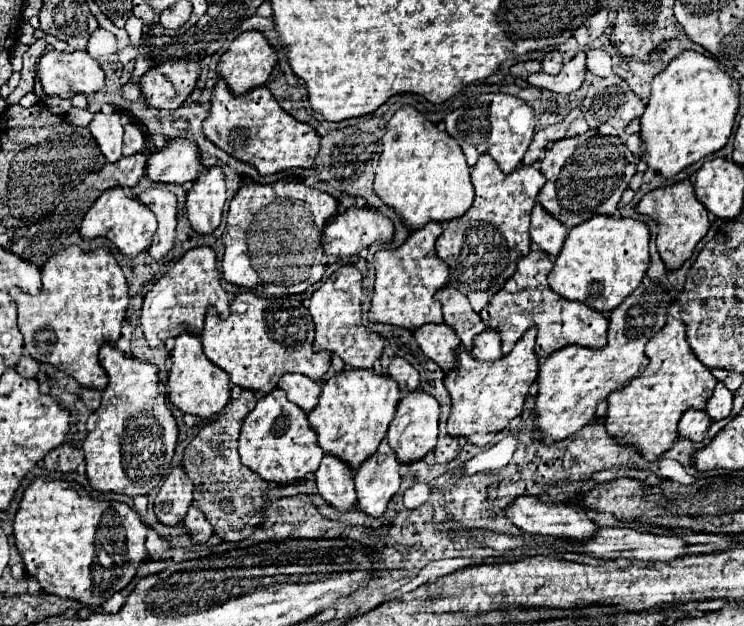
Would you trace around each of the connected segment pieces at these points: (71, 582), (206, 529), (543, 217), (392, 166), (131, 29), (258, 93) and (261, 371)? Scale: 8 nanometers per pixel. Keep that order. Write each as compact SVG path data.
M45 477L31 479L13 521L13 535L17 549L23 557L25 571L39 581L45 593L77 599L87 605L101 605L107 597L129 585L129 581L137 571L137 565L147 557L145 551L147 529L149 527L127 503L93 499L75 481L65 479L47 481Z
M191 505L185 519L183 519L185 531L193 537L193 543L205 543L213 535L213 527L205 515L201 515L197 505Z
M539 203L531 211L531 241L549 255L557 255L567 237L567 227L553 219Z
M403 105L389 121L383 137L383 151L375 169L375 193L393 207L409 229L419 229L429 221L449 221L461 217L473 203L475 191L469 177L469 165L455 139L435 123Z
M129 17L127 19L127 23L125 23L125 29L127 29L127 33L129 33L129 37L131 37L131 43L133 43L133 47L135 49L139 49L141 47L141 19L137 19L137 17Z
M219 79L213 89L211 111L203 129L209 141L235 159L255 165L259 175L279 173L289 167L313 167L315 155L319 153L317 131L283 111L267 87L253 87L243 95L235 95L229 85Z
M239 293L231 303L231 313L227 319L221 319L215 307L209 307L205 317L205 327L201 331L203 351L209 361L213 361L217 367L225 369L231 377L233 385L239 385L243 389L263 391L269 393L275 389L279 377L283 373L303 373L311 379L321 379L325 371L329 369L331 355L329 351L313 351L313 319L309 315L309 309L303 305L303 301L287 301L287 305L273 305L273 299L263 299L253 293Z

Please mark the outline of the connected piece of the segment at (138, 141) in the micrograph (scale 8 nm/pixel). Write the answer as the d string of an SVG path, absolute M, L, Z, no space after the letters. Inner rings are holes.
M135 123L125 125L125 137L123 137L123 155L135 155L143 151L143 133Z

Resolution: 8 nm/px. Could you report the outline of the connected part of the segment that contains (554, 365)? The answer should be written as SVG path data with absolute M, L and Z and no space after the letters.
M645 275L641 285L637 287L637 291L633 291L633 295L629 295L609 315L609 337L607 337L605 347L589 349L589 347L569 345L569 347L557 349L553 355L549 355L543 361L543 365L539 367L539 379L537 379L539 393L537 393L537 401L535 401L535 413L537 413L535 423L537 423L537 429L541 431L539 439L543 439L545 435L549 435L555 441L571 437L573 433L577 433L583 425L587 425L593 419L595 405L601 399L605 399L611 391L625 387L633 377L637 377L645 369L645 365L649 363L649 359L645 355L645 345L665 325L667 315L669 315L669 307L671 307L671 293L659 281L653 281L649 275Z

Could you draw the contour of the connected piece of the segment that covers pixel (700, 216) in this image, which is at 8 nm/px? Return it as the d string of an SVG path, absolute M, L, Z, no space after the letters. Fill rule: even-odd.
M683 179L675 185L659 187L643 195L643 199L637 203L637 213L645 213L653 217L659 225L659 235L657 235L657 249L661 259L669 269L677 269L683 261L687 261L695 249L695 245L705 237L709 229L709 213L705 211L703 203L697 201L693 183L689 179Z

